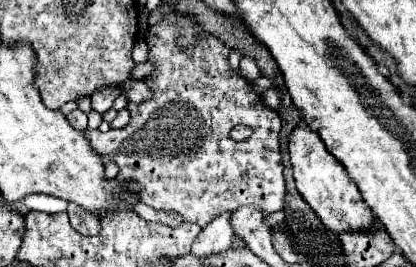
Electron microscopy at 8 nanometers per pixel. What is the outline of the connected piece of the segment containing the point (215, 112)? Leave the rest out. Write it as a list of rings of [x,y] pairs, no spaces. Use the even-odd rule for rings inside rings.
[[[162,19],[160,23],[154,25],[154,29],[150,31],[150,37],[146,39],[148,47],[150,47],[150,57],[148,61],[152,61],[156,65],[156,71],[148,77],[148,87],[154,91],[154,97],[142,105],[134,105],[130,103],[130,111],[132,111],[132,121],[122,127],[122,129],[110,129],[108,133],[100,133],[98,129],[96,131],[90,131],[86,129],[86,141],[92,143],[92,149],[94,153],[98,153],[98,157],[110,157],[118,167],[120,167],[120,173],[118,173],[118,181],[126,183],[134,193],[138,193],[138,199],[146,205],[150,205],[152,209],[166,209],[166,211],[176,211],[180,213],[186,221],[190,223],[196,223],[200,227],[206,227],[214,217],[218,217],[218,213],[224,213],[224,211],[234,211],[238,207],[244,207],[244,205],[254,205],[256,209],[262,209],[262,213],[266,215],[272,215],[276,211],[280,211],[284,207],[284,193],[286,193],[286,183],[284,183],[284,165],[282,165],[282,155],[280,155],[280,145],[278,145],[278,133],[280,133],[280,117],[274,109],[266,107],[262,103],[262,99],[250,89],[250,83],[240,75],[240,73],[234,73],[230,67],[228,67],[228,55],[230,55],[230,49],[220,41],[216,39],[214,35],[208,35],[206,39],[198,41],[192,49],[188,51],[182,51],[176,41],[174,41],[174,27],[168,19]],[[236,125],[248,125],[252,127],[252,137],[246,139],[246,141],[234,141],[230,137],[232,129]]]

